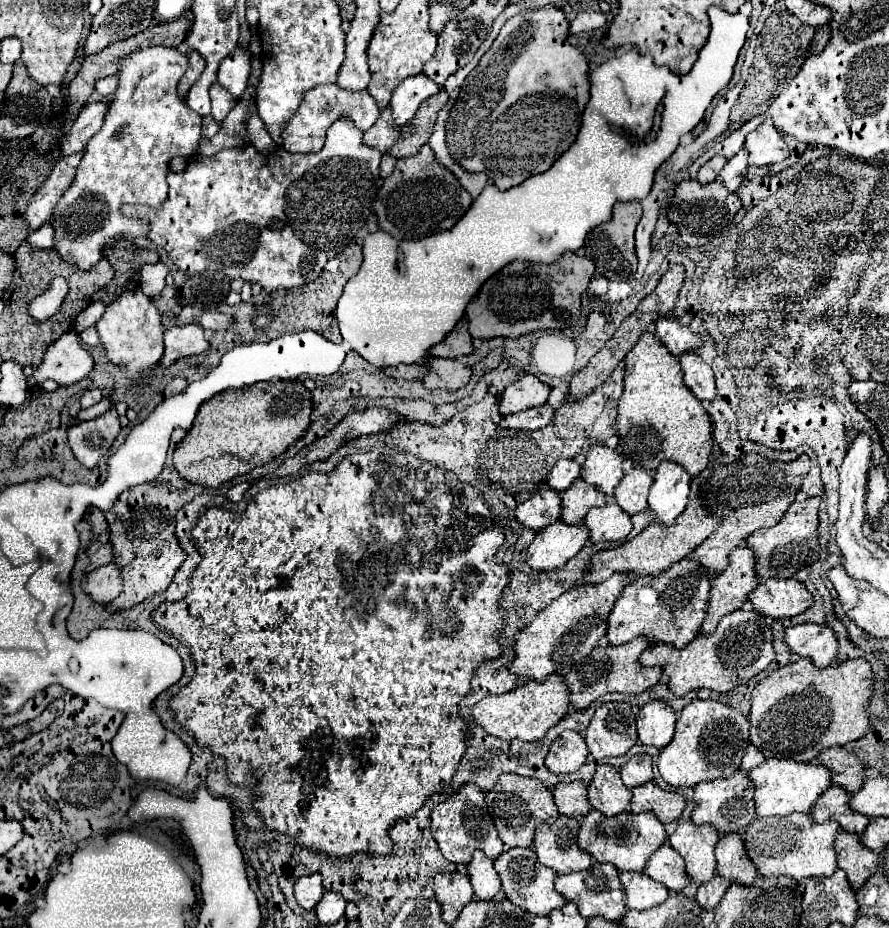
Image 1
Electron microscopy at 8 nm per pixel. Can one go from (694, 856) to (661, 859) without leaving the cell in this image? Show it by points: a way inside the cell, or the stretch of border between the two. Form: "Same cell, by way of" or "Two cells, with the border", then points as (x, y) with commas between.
Two cells, with the border (670, 844), (671, 847), (675, 849), (675, 851), (679, 853), (681, 857), (683, 857), (684, 864), (687, 866), (687, 873), (690, 882)

